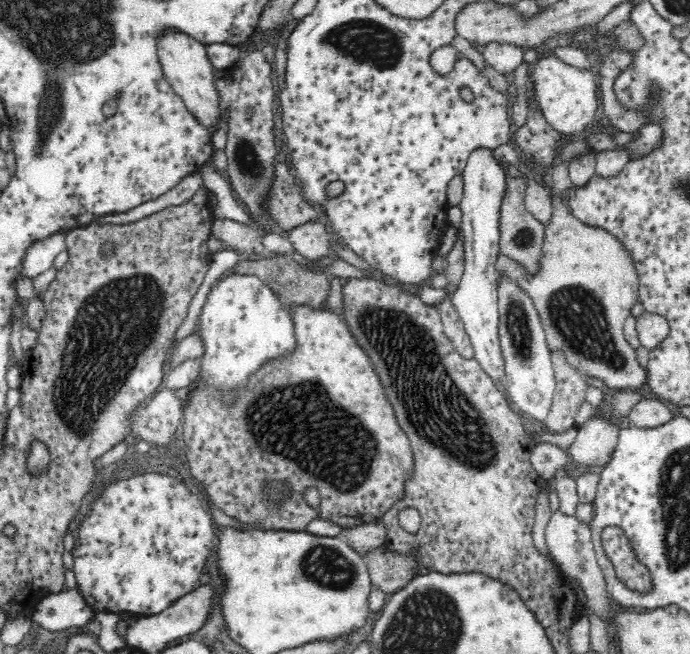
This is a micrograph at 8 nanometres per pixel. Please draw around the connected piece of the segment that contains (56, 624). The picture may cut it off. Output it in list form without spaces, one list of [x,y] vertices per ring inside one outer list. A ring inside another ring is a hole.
[[[71,586],[70,590],[50,593],[42,596],[28,612],[35,626],[41,625],[52,631],[59,631],[70,627],[80,627],[86,625],[94,618],[94,609],[86,603],[80,595],[76,586]]]

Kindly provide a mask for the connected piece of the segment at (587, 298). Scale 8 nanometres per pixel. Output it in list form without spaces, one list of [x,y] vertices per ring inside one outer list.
[[[552,195],[553,210],[545,225],[544,254],[538,275],[531,277],[516,261],[505,255],[497,257],[496,269],[509,270],[520,286],[530,293],[540,313],[549,348],[557,348],[569,358],[570,364],[587,372],[590,376],[601,378],[609,388],[618,388],[635,392],[648,392],[647,372],[636,359],[636,352],[626,341],[623,330],[626,319],[632,315],[632,307],[639,301],[640,273],[632,251],[601,226],[590,226],[580,222],[569,206],[561,202],[560,197]]]

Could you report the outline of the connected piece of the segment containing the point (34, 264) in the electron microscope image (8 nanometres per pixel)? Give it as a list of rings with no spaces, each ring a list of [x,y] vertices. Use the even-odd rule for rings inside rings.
[[[63,233],[52,234],[50,238],[40,240],[26,248],[26,258],[24,258],[24,272],[22,275],[32,280],[42,276],[44,272],[54,266],[54,260],[60,252],[67,250],[66,235]]]

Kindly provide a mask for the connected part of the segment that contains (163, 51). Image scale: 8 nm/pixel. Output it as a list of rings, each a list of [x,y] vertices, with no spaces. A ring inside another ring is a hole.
[[[162,27],[157,33],[156,54],[160,69],[174,92],[183,98],[187,109],[197,116],[201,123],[212,132],[216,116],[216,89],[214,89],[213,67],[206,54],[205,44],[192,36],[178,31],[176,27]]]

